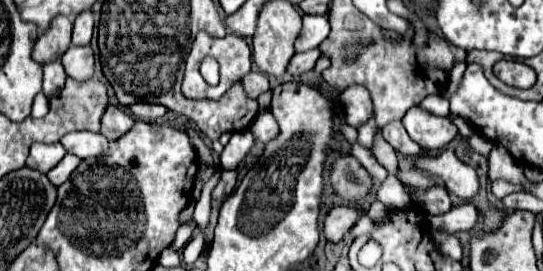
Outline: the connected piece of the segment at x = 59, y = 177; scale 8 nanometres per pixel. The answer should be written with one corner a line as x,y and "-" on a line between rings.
64,155
62,157
62,161
54,167
54,169
50,169
46,175
48,175
48,179
50,179
50,183
52,185
62,185
70,175
72,175
72,171
76,169
76,165
80,163
80,157
76,157
76,155

